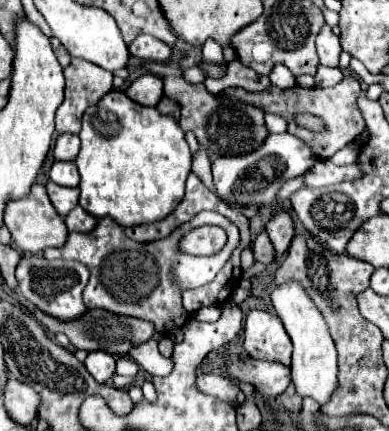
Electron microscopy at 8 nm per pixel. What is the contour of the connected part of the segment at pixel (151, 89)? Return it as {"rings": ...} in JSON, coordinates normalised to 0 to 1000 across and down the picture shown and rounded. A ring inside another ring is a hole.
{"rings":[[[373,172],[373,176],[357,176],[347,190],[337,190],[326,204],[321,204],[321,218],[357,237],[362,246],[398,246],[414,227],[419,227],[419,195],[414,195],[414,181],[409,176],[393,176],[393,172]]]}

